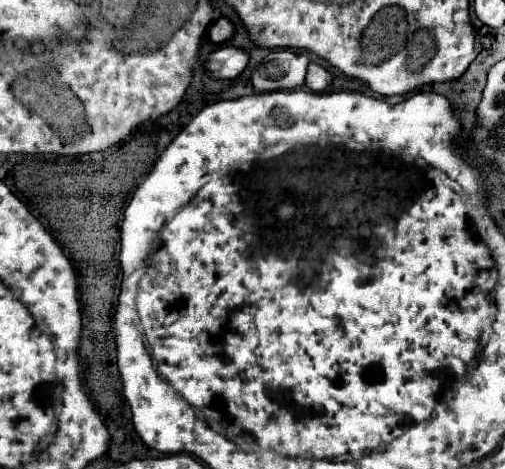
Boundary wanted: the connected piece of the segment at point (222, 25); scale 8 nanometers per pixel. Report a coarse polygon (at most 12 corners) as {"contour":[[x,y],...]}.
{"contour":[[219,18],[209,28],[209,40],[223,44],[235,34],[229,18]]}

